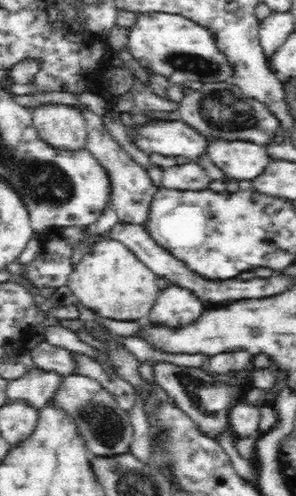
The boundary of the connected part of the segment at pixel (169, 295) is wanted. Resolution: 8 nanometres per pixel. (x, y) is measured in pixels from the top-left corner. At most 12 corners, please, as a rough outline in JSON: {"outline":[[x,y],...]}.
{"outline":[[171,285],[144,322],[183,331],[205,312],[189,289]]}

